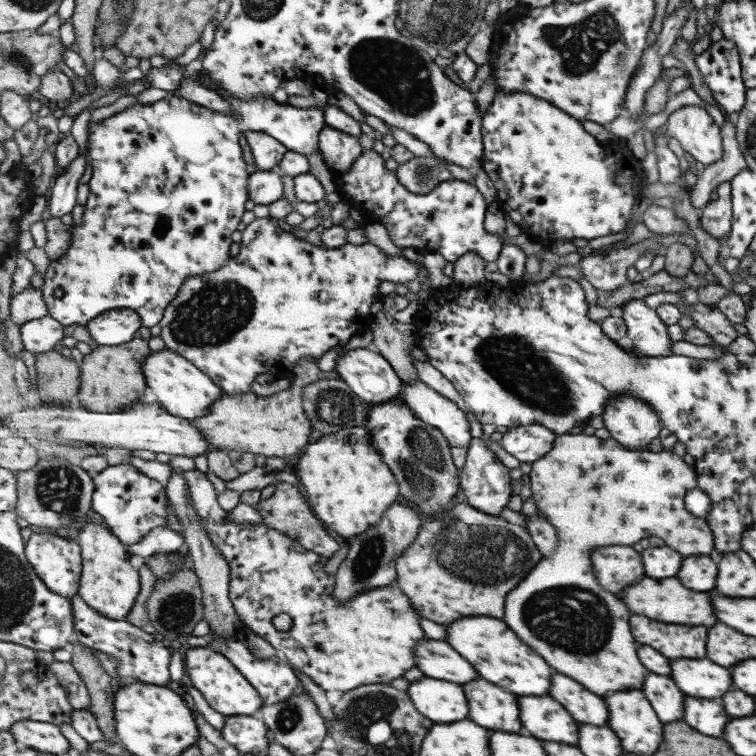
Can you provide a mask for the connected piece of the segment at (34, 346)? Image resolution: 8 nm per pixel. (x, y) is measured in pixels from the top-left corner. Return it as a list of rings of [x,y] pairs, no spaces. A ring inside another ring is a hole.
[[[50,314],[30,320],[21,326],[22,340],[27,351],[49,353],[66,337],[64,323]]]

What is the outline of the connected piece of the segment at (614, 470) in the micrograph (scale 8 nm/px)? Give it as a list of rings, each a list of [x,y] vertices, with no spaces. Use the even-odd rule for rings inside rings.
[[[587,430],[579,434],[558,435],[553,448],[543,458],[531,463],[527,476],[535,504],[539,512],[545,513],[555,526],[559,545],[549,559],[544,558],[509,594],[504,621],[533,650],[543,654],[557,672],[569,674],[595,694],[605,697],[620,690],[640,690],[644,678],[648,676],[648,668],[637,655],[637,642],[629,621],[631,616],[627,614],[629,610],[623,601],[597,582],[593,552],[609,546],[631,547],[641,539],[653,536],[660,538],[665,547],[680,552],[681,556],[713,556],[713,536],[707,521],[684,509],[685,493],[696,488],[693,466],[687,465],[673,451],[629,450],[612,436],[603,440]]]

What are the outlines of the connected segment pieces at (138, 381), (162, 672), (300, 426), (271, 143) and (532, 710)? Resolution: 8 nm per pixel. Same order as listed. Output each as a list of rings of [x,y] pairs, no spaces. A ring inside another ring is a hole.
[[[135,337],[133,341],[119,346],[97,346],[82,360],[82,387],[80,402],[88,411],[96,413],[119,412],[139,400],[148,386],[144,373],[144,360],[151,354],[149,342]]]
[[[80,595],[70,599],[73,607],[76,608],[76,640],[118,658],[117,670],[120,677],[132,677],[136,679],[136,683],[161,686],[168,686],[169,682],[172,682],[169,674],[169,664],[173,658],[172,649],[164,646],[153,631],[135,626],[127,620],[118,621],[108,616],[101,616],[97,610],[93,610],[81,599]]]
[[[307,356],[302,358],[305,366],[297,366],[293,386],[270,397],[262,397],[253,392],[223,393],[220,400],[213,404],[211,413],[190,421],[205,435],[208,442],[216,449],[238,450],[263,454],[265,457],[301,456],[315,440],[318,433],[312,427],[312,419],[304,409],[305,385],[319,380],[321,368],[319,362],[311,362]]]
[[[249,131],[246,134],[256,166],[261,171],[270,171],[279,166],[288,151],[287,146],[273,136],[262,131]]]
[[[550,694],[521,698],[520,709],[525,732],[535,738],[572,745],[580,741],[580,723]]]

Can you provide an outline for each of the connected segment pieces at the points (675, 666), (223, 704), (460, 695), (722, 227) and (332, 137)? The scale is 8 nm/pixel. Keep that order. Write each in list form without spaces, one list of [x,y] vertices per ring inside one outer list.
[[[675,659],[669,661],[669,669],[671,669],[670,679],[683,695],[700,699],[719,700],[720,696],[732,688],[732,678],[729,670],[718,666],[716,663],[710,662],[709,659]]]
[[[190,647],[183,652],[184,662],[192,686],[196,687],[208,704],[225,717],[233,715],[260,716],[264,699],[260,691],[235,667],[222,652],[211,647]]]
[[[422,677],[410,682],[407,691],[417,710],[436,723],[454,723],[468,718],[469,701],[461,685]]]
[[[730,182],[717,184],[715,188],[717,200],[709,201],[702,209],[700,215],[700,228],[705,234],[710,234],[715,240],[723,242],[722,236],[730,232],[731,222],[731,196]]]
[[[327,125],[320,135],[320,150],[331,172],[350,169],[364,153],[357,137]]]

